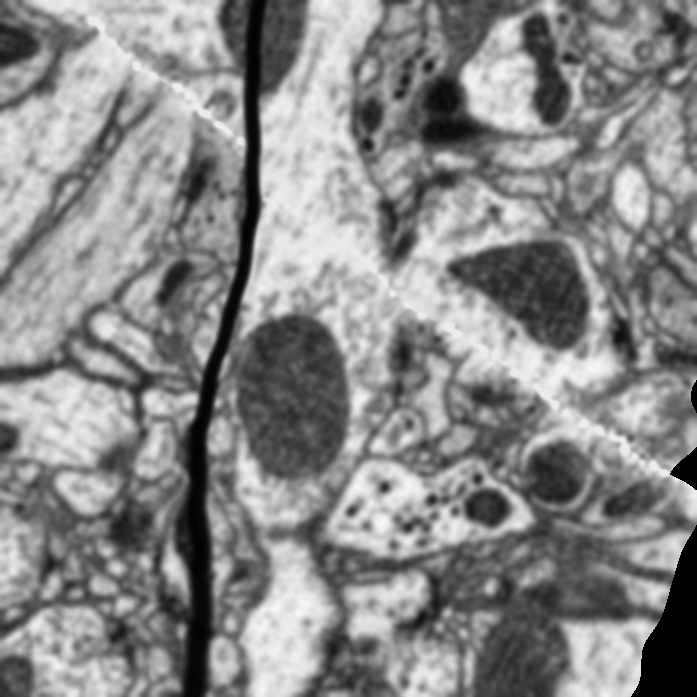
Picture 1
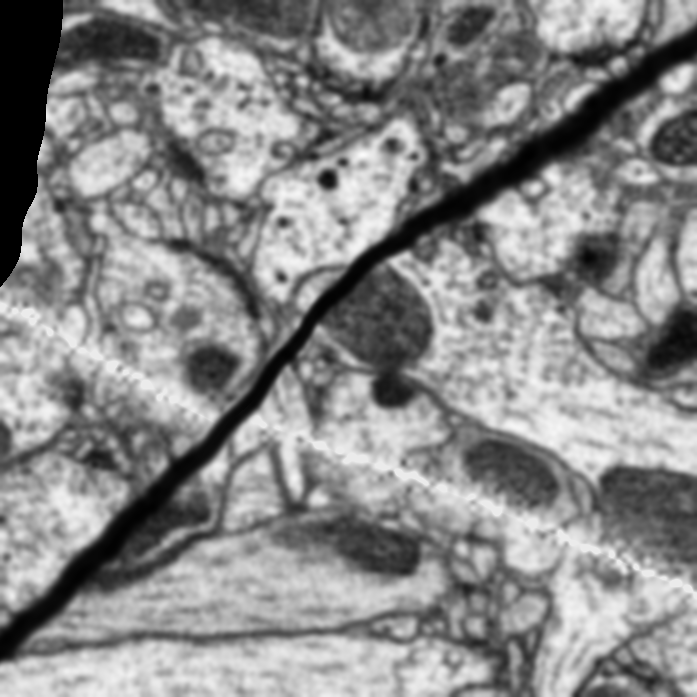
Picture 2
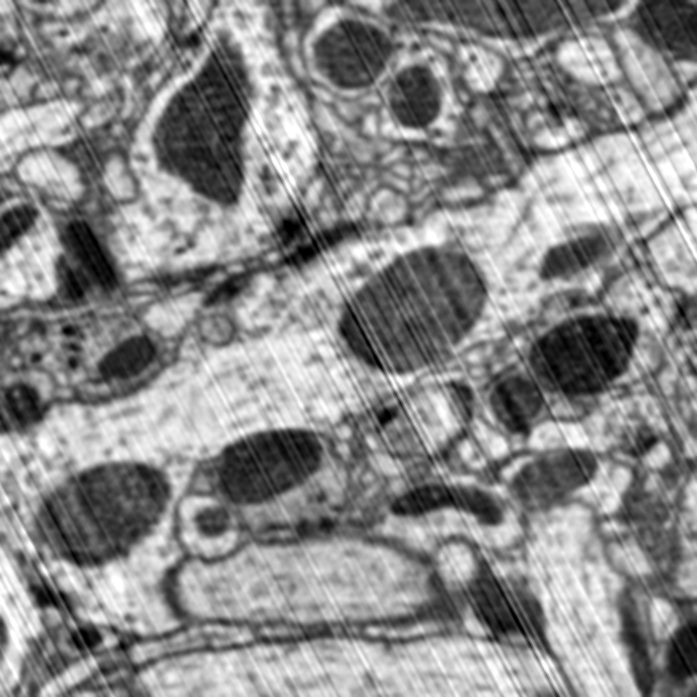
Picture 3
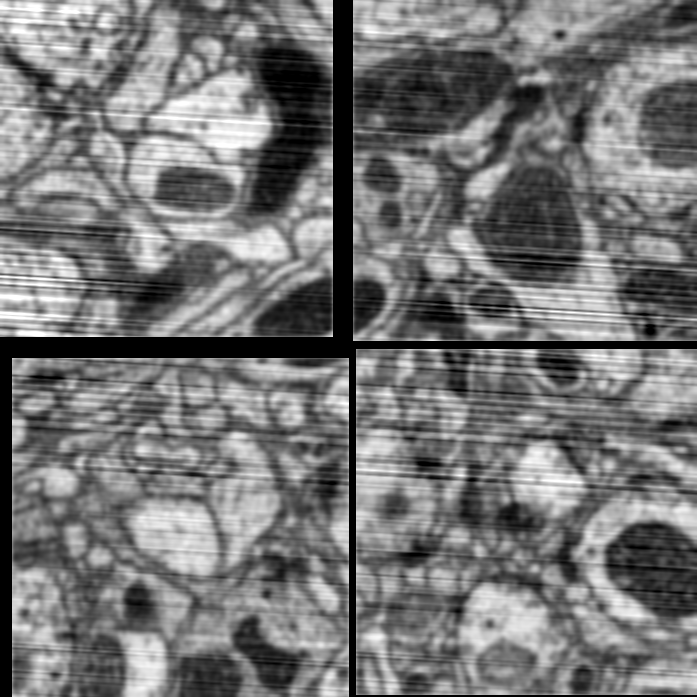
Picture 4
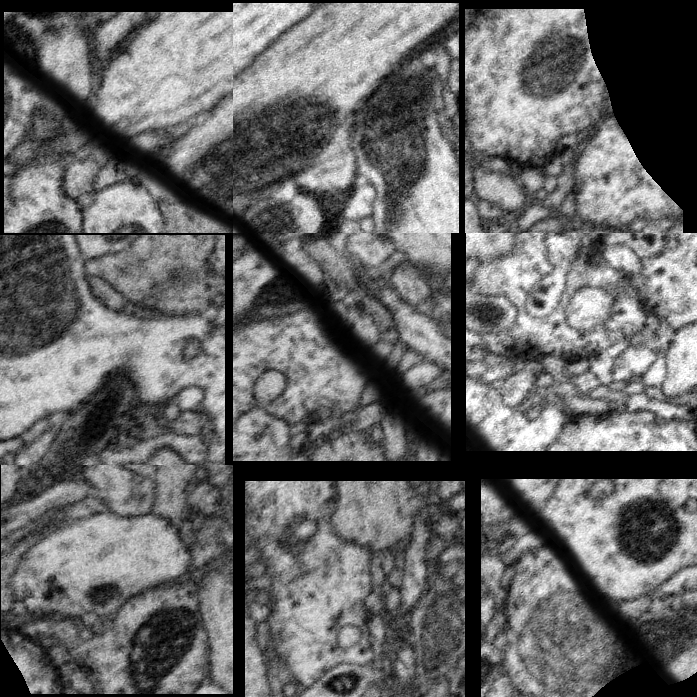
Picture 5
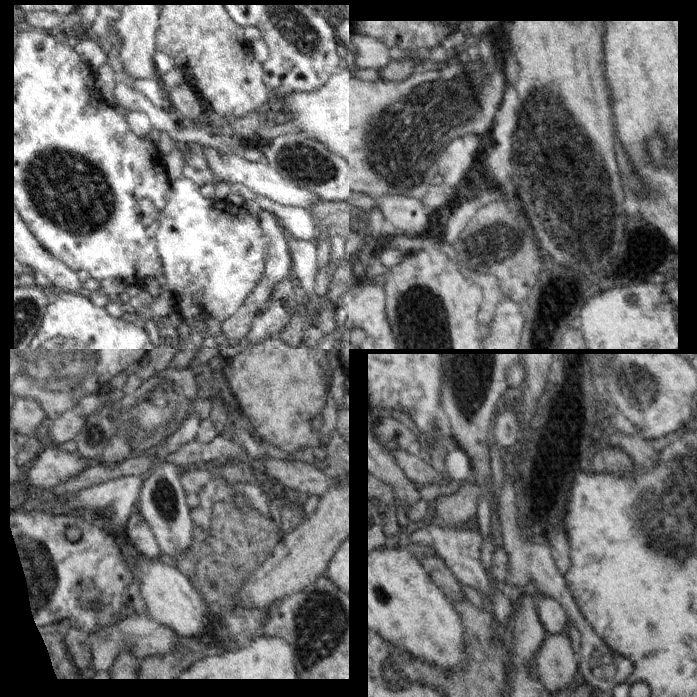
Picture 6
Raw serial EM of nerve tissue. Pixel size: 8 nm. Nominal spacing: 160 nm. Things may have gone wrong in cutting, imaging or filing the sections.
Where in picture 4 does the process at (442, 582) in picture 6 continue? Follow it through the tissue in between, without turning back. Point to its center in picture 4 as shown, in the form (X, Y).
(170, 480)

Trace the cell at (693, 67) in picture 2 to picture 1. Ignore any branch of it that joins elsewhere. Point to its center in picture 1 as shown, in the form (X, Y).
(630, 199)

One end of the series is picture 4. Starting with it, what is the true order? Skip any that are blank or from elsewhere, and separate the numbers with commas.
4, 6, 5, 2, 1, 3

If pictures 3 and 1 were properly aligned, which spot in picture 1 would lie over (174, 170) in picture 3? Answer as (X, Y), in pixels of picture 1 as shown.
(520, 246)

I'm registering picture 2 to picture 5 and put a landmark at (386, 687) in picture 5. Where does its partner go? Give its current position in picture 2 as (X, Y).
(548, 71)

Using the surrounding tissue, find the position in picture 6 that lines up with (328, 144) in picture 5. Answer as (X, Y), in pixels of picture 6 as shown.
(511, 148)

